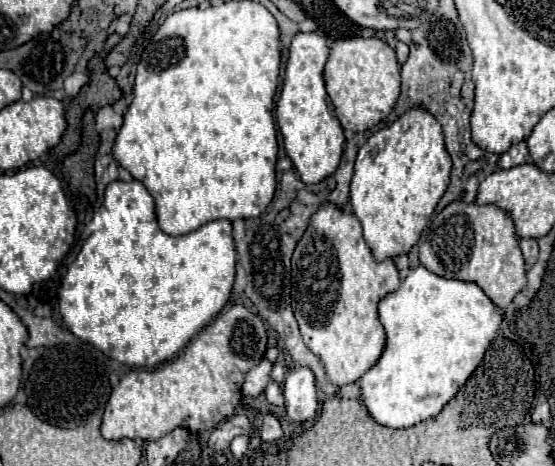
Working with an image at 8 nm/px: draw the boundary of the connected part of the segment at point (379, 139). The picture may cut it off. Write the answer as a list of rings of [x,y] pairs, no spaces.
[[[414,106],[412,110],[404,112],[394,124],[370,136],[366,144],[358,150],[354,178],[350,182],[350,204],[352,212],[364,228],[364,240],[378,262],[386,258],[396,258],[398,254],[408,254],[410,248],[418,242],[430,214],[448,188],[450,168],[452,160],[446,150],[442,126],[424,106]]]

